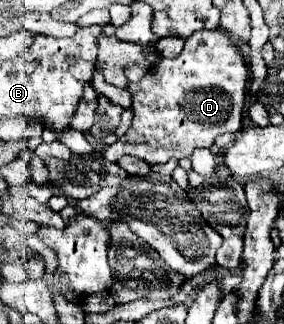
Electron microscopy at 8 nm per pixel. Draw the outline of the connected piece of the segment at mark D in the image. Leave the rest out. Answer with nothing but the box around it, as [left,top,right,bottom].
[102,29,248,165]

